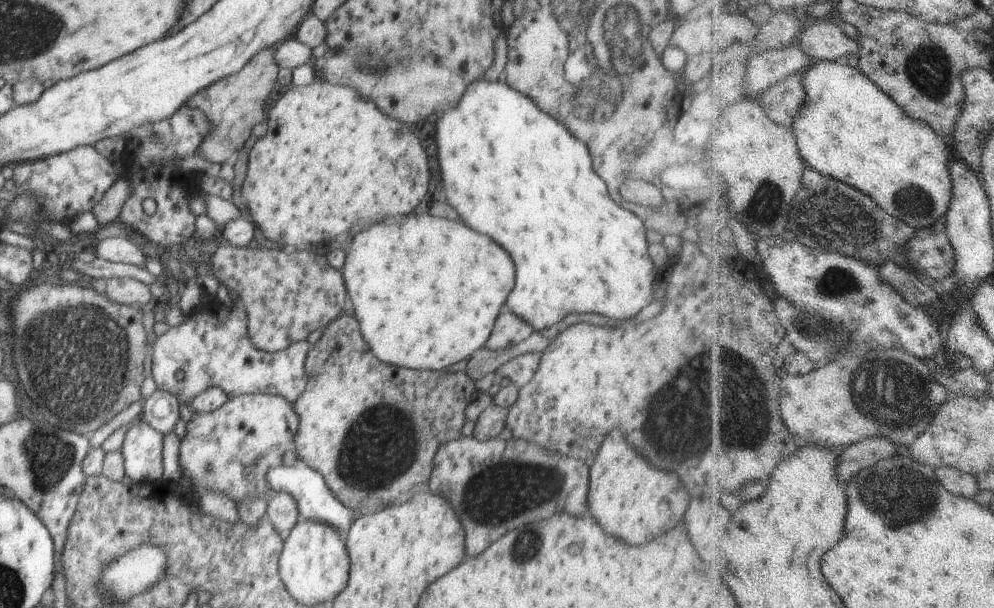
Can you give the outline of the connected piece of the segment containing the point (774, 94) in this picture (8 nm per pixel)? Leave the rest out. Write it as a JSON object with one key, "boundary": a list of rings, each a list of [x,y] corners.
{"boundary":[[[794,74],[778,82],[766,90],[760,100],[774,122],[793,131],[796,116],[804,110],[804,106],[808,106],[808,88],[804,86],[804,75]]]}

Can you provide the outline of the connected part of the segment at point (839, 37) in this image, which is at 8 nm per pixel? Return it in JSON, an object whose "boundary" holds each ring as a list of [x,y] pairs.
{"boundary":[[[838,18],[834,22],[828,19],[812,20],[810,26],[800,34],[798,43],[817,60],[845,62],[847,55],[856,55],[862,50],[859,38],[849,38],[839,26]]]}

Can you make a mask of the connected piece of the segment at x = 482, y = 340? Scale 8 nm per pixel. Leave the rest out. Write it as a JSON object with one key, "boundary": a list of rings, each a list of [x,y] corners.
{"boundary":[[[410,214],[404,218],[394,218],[390,222],[382,222],[378,226],[374,224],[370,228],[364,228],[362,232],[358,232],[350,244],[350,250],[346,252],[346,262],[344,262],[341,274],[349,297],[349,306],[354,308],[354,316],[359,321],[361,336],[380,362],[406,369],[445,372],[451,365],[470,358],[476,350],[485,347],[492,330],[494,330],[496,318],[500,314],[500,306],[506,304],[504,300],[506,300],[506,294],[512,286],[514,264],[512,264],[506,250],[502,250],[496,242],[492,242],[484,234],[470,230],[462,222],[448,220],[448,218],[434,218],[430,214]]]}

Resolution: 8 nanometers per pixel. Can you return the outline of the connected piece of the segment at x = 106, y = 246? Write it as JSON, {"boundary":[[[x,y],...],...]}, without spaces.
{"boundary":[[[126,237],[104,238],[96,246],[96,257],[116,263],[129,263],[144,267],[148,258],[140,247]]]}

